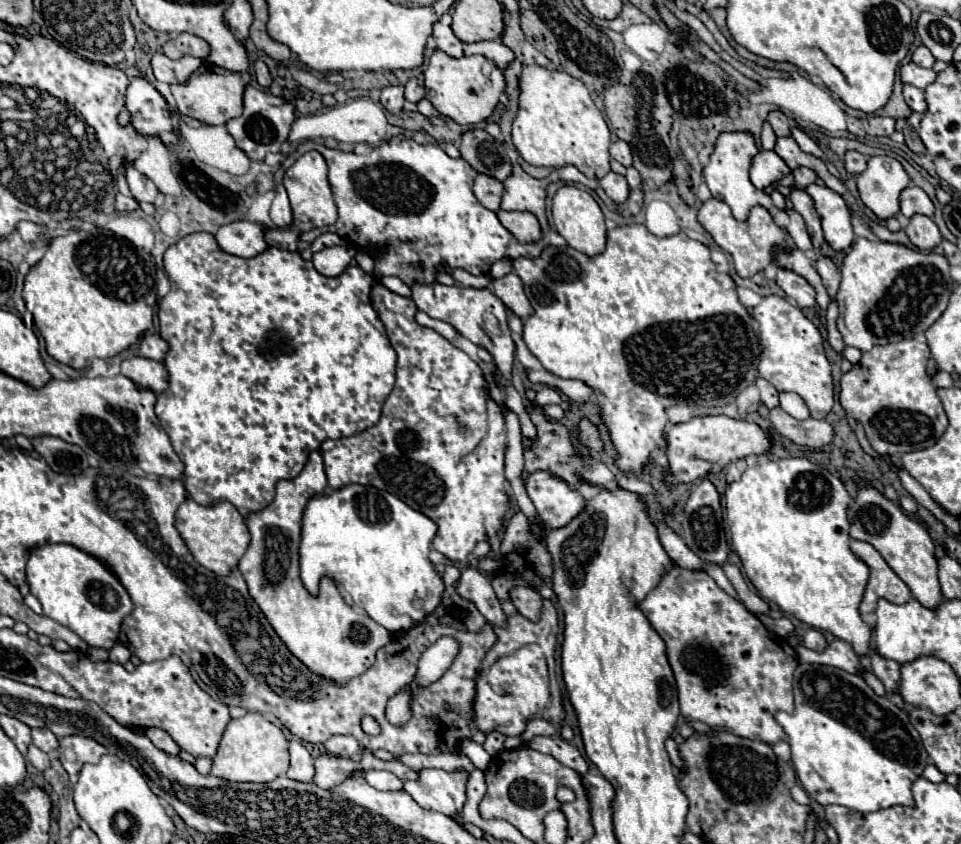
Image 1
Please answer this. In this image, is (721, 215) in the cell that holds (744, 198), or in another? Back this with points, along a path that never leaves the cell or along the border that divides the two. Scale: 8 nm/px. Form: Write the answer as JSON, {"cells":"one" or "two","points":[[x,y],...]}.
{"cells":"two","points":[[714,198],[724,201],[738,221],[746,221],[750,211],[756,205],[765,207],[772,216]]}

